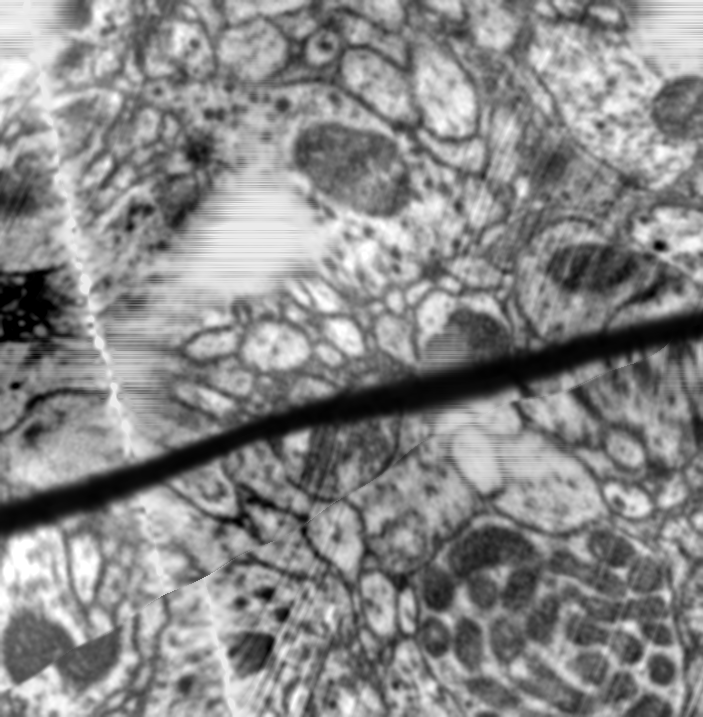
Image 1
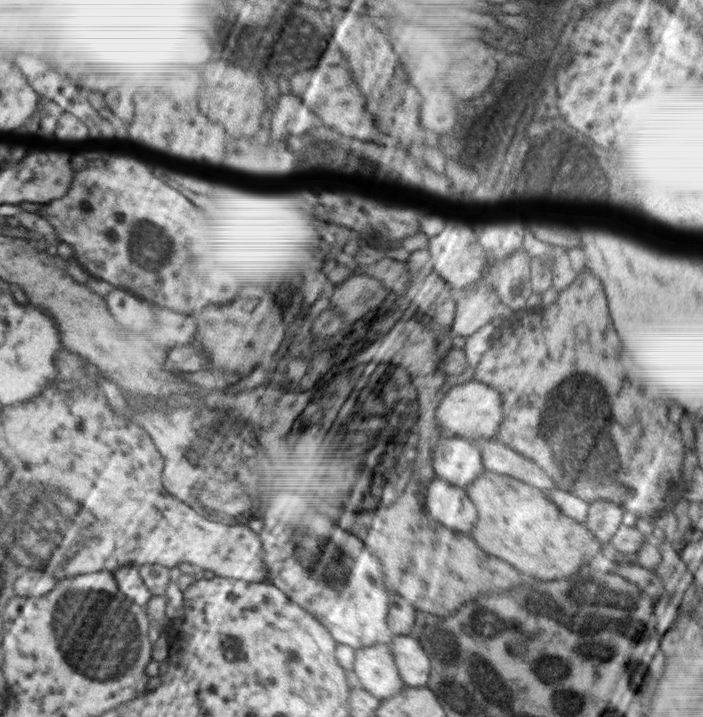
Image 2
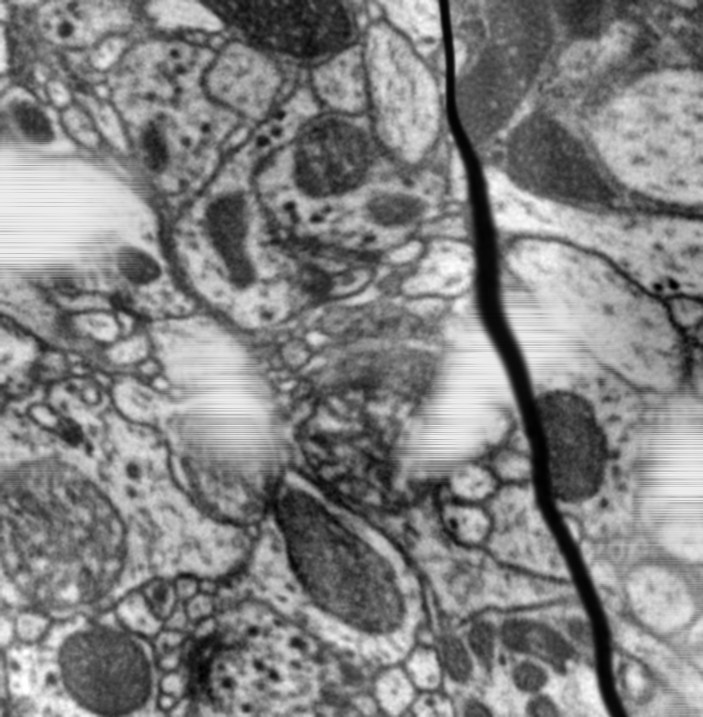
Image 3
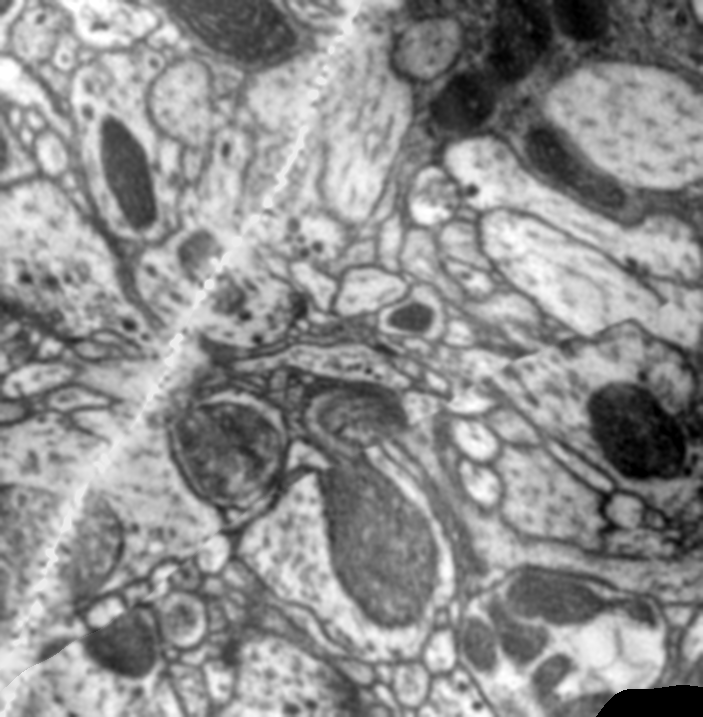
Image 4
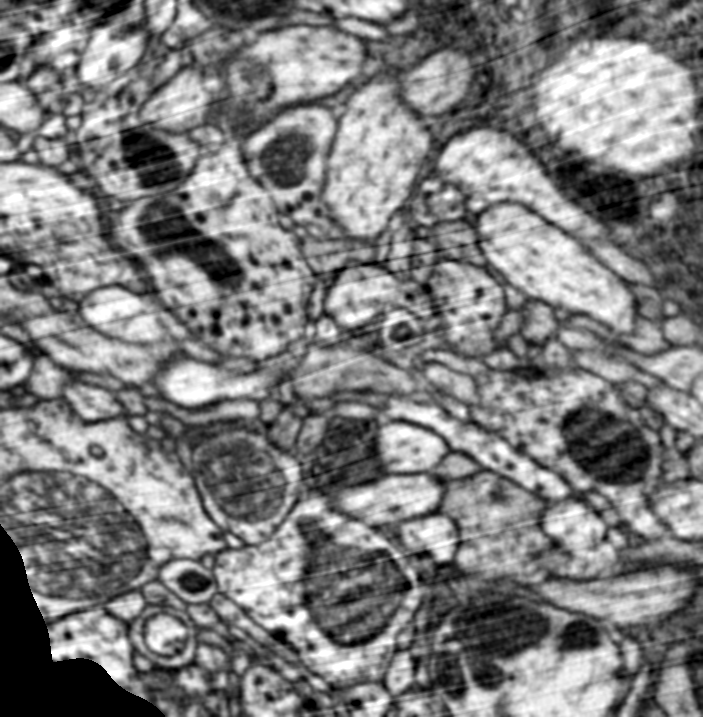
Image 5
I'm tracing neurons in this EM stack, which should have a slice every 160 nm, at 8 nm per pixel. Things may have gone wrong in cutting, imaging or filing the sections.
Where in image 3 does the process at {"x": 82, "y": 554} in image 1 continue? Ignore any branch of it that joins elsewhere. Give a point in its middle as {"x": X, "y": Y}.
{"x": 135, "y": 610}

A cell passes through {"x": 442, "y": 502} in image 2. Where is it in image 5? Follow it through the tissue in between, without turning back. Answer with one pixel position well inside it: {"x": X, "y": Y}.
{"x": 432, "y": 533}

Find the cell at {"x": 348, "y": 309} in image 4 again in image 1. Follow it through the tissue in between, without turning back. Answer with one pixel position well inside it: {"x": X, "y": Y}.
{"x": 466, "y": 351}

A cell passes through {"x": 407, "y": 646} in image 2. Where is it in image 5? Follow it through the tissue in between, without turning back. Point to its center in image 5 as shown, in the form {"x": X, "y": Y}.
{"x": 398, "y": 677}

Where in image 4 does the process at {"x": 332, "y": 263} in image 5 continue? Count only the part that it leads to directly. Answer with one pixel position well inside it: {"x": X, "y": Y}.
{"x": 363, "y": 253}

